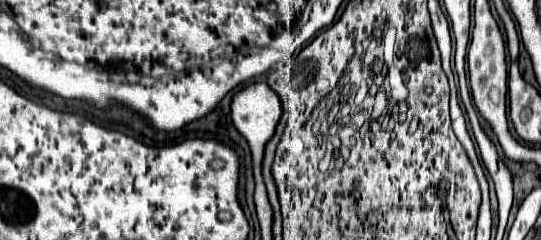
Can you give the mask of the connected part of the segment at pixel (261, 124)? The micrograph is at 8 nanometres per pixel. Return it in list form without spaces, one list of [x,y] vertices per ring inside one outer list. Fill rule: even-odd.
[[[265,81],[251,83],[235,93],[231,121],[241,135],[249,135],[249,139],[271,139],[279,119],[281,99]]]

